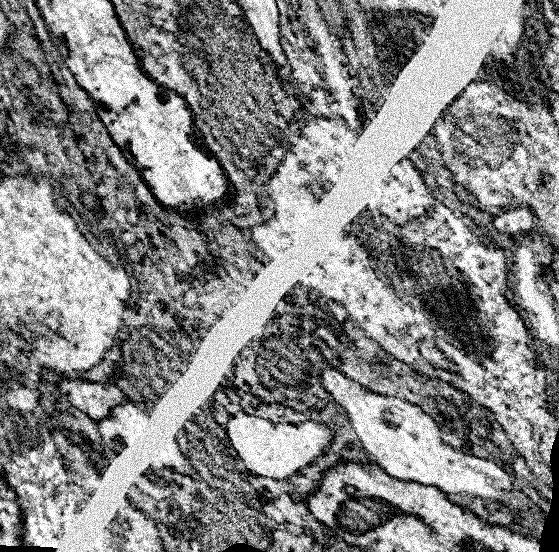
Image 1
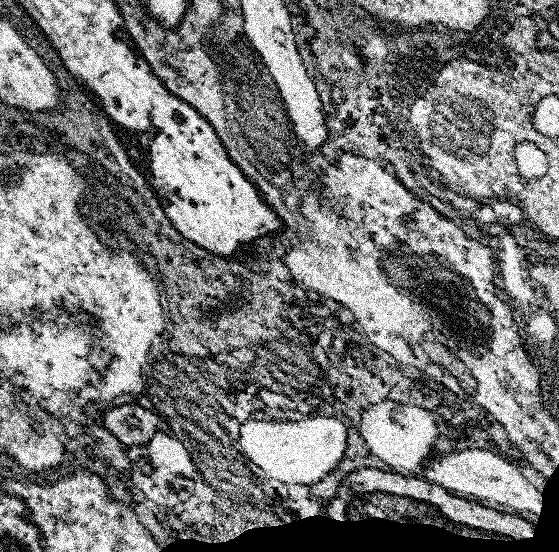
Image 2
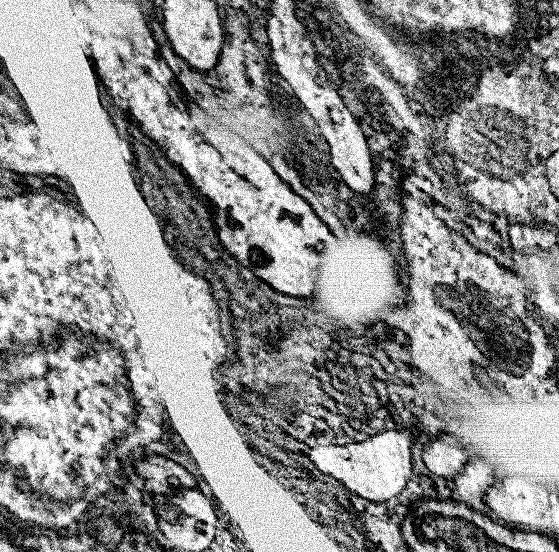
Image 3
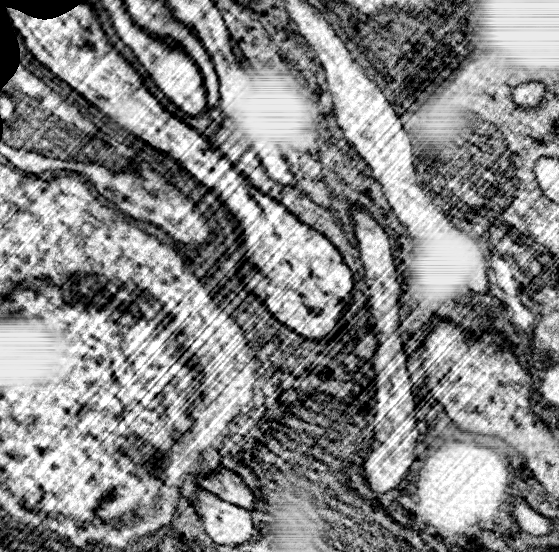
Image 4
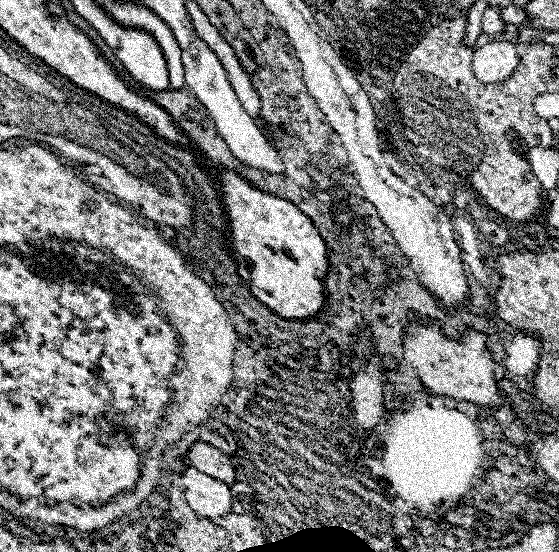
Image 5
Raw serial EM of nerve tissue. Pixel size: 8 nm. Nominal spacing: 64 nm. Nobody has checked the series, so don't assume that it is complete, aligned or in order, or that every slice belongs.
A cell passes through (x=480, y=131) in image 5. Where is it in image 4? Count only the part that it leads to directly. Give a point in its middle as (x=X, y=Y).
(x=479, y=106)

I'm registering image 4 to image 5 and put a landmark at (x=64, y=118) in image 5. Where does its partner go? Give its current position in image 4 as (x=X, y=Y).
(x=99, y=146)

